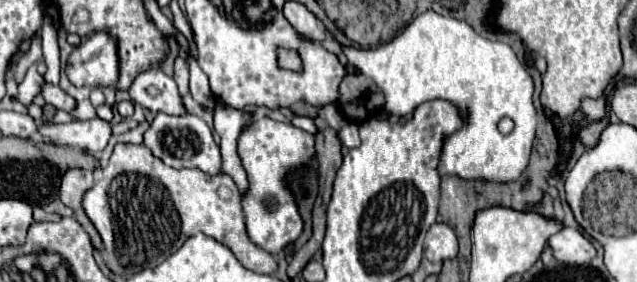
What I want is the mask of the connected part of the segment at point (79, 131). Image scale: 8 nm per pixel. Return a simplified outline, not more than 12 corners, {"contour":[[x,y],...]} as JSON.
{"contour":[[102,119],[44,125],[40,137],[102,151],[112,125]]}

